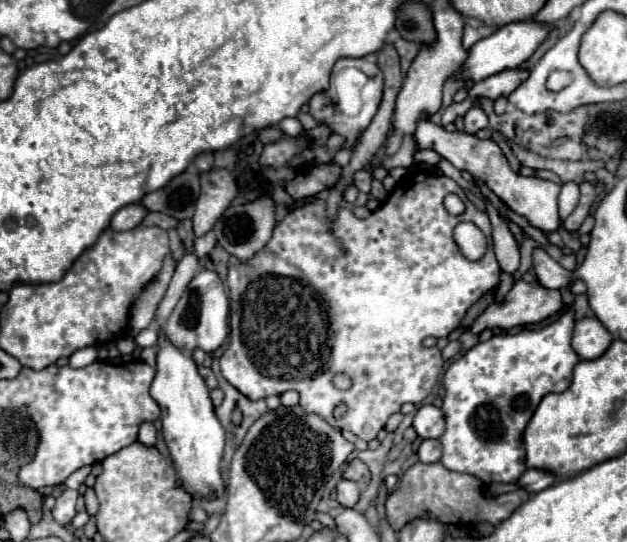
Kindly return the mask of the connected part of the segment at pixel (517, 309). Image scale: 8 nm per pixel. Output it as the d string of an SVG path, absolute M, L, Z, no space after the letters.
M517 280L513 284L513 288L509 290L509 294L503 298L503 302L493 302L487 306L487 310L473 322L471 332L473 334L481 334L483 330L493 330L493 328L513 328L513 326L523 326L523 324L537 324L543 322L545 318L557 314L563 308L561 302L561 292L559 290L547 290L539 284L527 284L525 280Z

